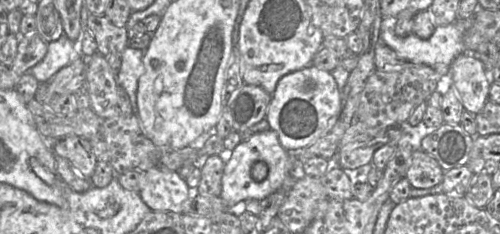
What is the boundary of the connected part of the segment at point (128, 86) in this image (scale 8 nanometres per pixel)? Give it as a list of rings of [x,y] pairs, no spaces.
[[[127,46],[121,54],[122,63],[117,73],[117,83],[128,93],[133,115],[138,115],[137,106],[137,89],[139,78],[144,73],[144,51],[142,49],[136,49],[131,46]]]

